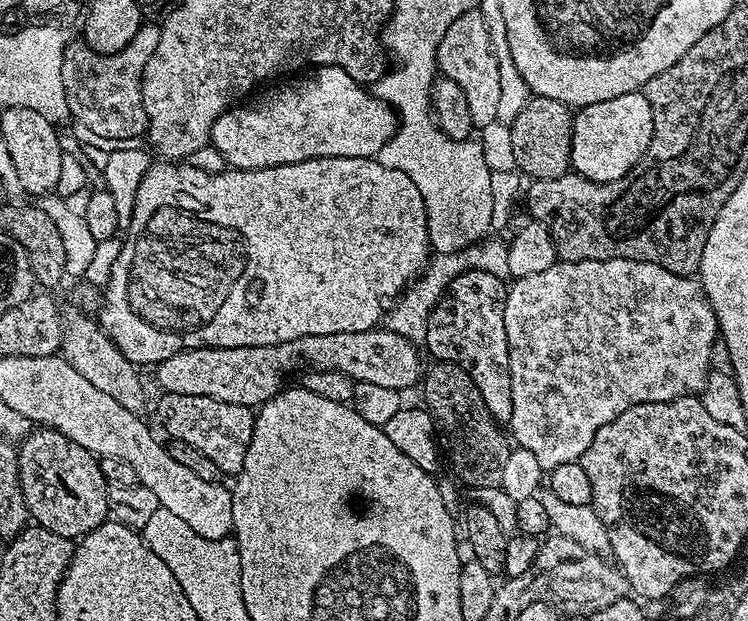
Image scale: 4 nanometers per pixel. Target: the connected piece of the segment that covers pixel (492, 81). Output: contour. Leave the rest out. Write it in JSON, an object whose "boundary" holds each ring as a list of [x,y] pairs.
{"boundary":[[[469,6],[450,26],[438,42],[436,66],[439,75],[458,82],[458,87],[466,94],[466,103],[470,106],[470,118],[477,129],[488,128],[497,123],[498,101],[502,95],[498,58],[490,46],[490,30],[486,18],[482,18],[479,7]]]}

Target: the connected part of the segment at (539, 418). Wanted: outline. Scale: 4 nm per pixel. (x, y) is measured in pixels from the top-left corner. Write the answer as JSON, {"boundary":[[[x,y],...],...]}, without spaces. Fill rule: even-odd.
{"boundary":[[[583,260],[582,262],[559,262],[538,274],[526,274],[511,281],[508,297],[504,303],[506,318],[506,342],[510,354],[508,375],[512,377],[512,418],[510,421],[510,436],[519,447],[530,450],[534,458],[546,470],[562,466],[566,462],[577,462],[584,452],[594,442],[594,434],[602,430],[618,414],[630,410],[630,406],[638,406],[646,402],[670,402],[679,396],[699,394],[704,391],[704,383],[709,372],[713,371],[712,347],[718,344],[718,325],[716,314],[712,309],[704,288],[699,279],[691,276],[670,274],[662,266],[654,266],[650,262],[637,260]]]}

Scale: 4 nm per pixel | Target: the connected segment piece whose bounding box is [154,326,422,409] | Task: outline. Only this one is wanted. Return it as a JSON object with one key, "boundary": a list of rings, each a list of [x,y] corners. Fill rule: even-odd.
{"boundary":[[[377,326],[370,330],[362,330],[361,332],[347,332],[346,334],[310,334],[303,336],[297,340],[290,342],[282,342],[274,346],[254,346],[253,348],[188,348],[184,352],[174,354],[170,358],[166,358],[162,363],[155,365],[154,372],[156,372],[156,380],[161,384],[161,389],[164,392],[173,392],[174,394],[202,394],[202,398],[214,398],[218,402],[230,402],[231,404],[241,404],[250,409],[255,409],[257,406],[264,404],[270,398],[274,398],[285,387],[284,375],[287,372],[292,372],[295,368],[303,369],[307,366],[309,369],[321,368],[322,370],[338,370],[345,372],[354,382],[374,382],[374,386],[386,386],[390,390],[400,392],[404,388],[412,388],[421,383],[422,367],[420,368],[420,356],[416,353],[417,345],[411,340],[402,338],[402,334],[394,334],[388,331],[387,327]]]}

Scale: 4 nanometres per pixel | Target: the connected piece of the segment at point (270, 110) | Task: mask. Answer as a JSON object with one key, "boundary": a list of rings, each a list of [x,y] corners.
{"boundary":[[[316,66],[307,74],[265,88],[268,88],[265,92],[257,91],[247,102],[229,108],[216,119],[212,127],[211,147],[216,147],[228,163],[225,165],[233,169],[258,170],[306,162],[310,158],[376,158],[398,129],[398,116],[392,105],[380,100],[341,68]]]}

